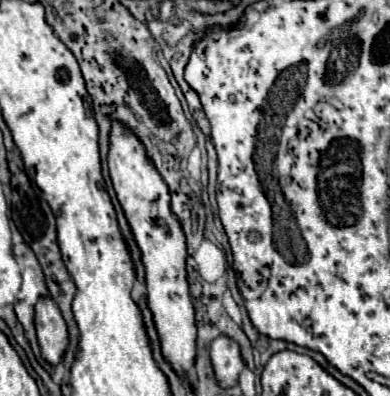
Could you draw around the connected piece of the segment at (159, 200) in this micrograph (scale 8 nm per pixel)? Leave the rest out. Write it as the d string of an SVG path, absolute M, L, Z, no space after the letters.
M113 121L109 133L109 173L117 193L117 199L125 211L125 217L133 229L135 241L143 253L147 303L153 311L157 333L161 337L161 351L179 375L189 377L193 373L195 355L195 313L189 297L189 283L185 271L187 245L179 219L171 213L169 187L147 157L141 139L123 123Z

